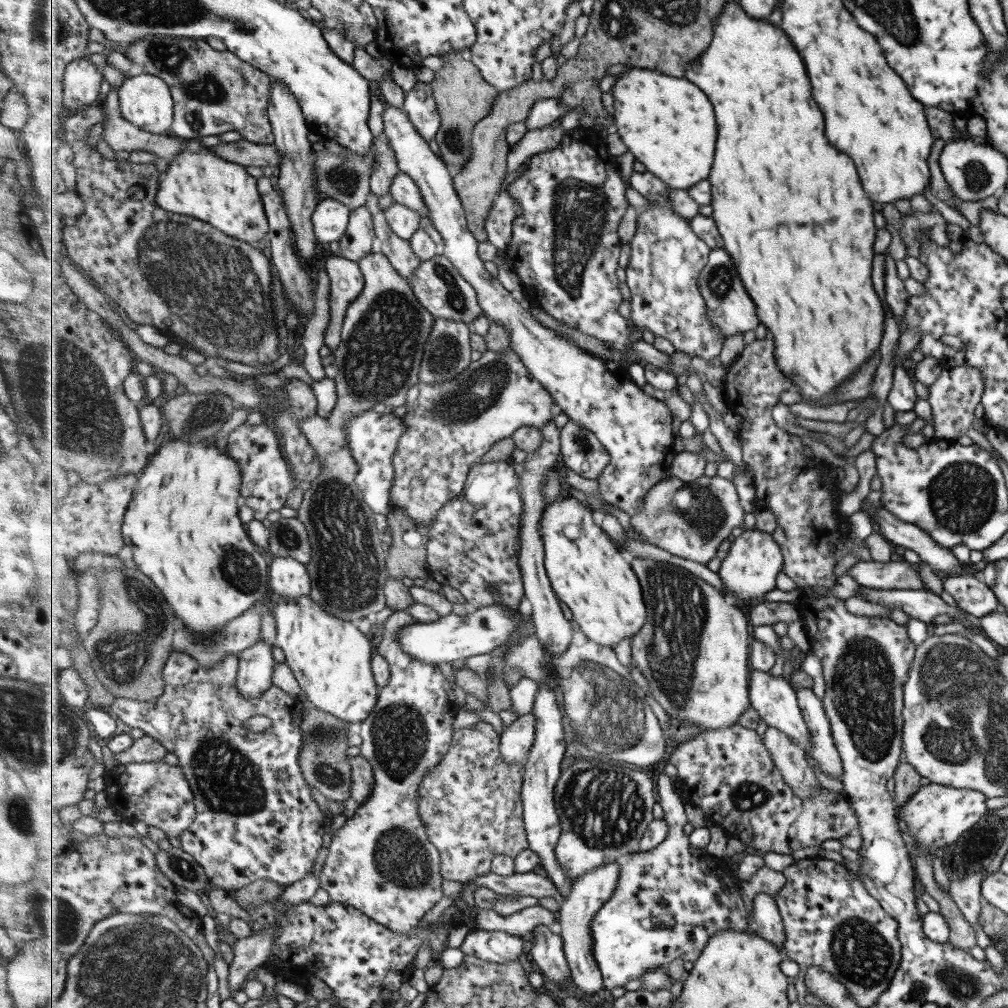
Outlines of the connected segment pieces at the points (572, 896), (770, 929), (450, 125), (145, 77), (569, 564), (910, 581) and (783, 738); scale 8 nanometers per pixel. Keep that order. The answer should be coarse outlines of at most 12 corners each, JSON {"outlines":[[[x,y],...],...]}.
{"outlines":[[[611,862],[581,875],[558,918],[572,982],[589,997],[604,988],[591,923],[615,894]],[[756,894],[754,928],[777,947],[787,943],[775,897]],[[461,50],[439,57],[431,82],[436,142],[458,172],[499,90]],[[149,73],[118,89],[121,115],[139,128],[170,134],[172,89]],[[564,494],[540,525],[581,638],[614,648],[649,612],[632,563]],[[905,560],[857,561],[846,572],[859,586],[921,590]],[[769,727],[764,745],[801,798],[823,790],[805,750]]]}

